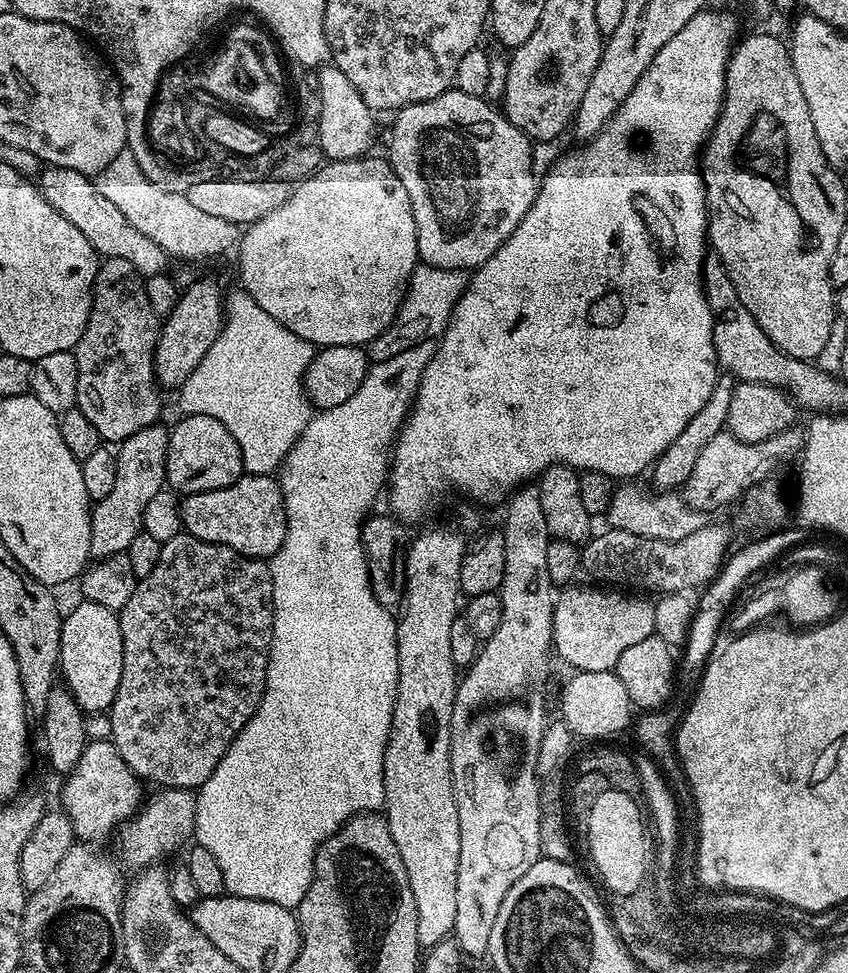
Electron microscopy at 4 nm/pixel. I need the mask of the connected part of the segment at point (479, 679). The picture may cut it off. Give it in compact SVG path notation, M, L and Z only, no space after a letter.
M539 487L517 488L507 504L508 513L505 514L502 525L506 542L506 574L498 593L502 602L502 618L498 630L494 630L494 634L483 641L480 655L457 683L452 711L450 762L460 831L458 918L454 918L454 939L465 957L483 957L487 953L490 930L494 930L502 898L510 894L510 886L514 886L514 882L518 882L518 878L522 878L522 874L526 874L526 870L530 870L530 866L534 866L534 862L542 856L542 784L538 779L536 763L544 730L550 723L548 708L544 705L544 683L548 680L548 659L554 656L552 615L556 609L557 597L546 567L550 533L546 526L546 514L542 514Z

